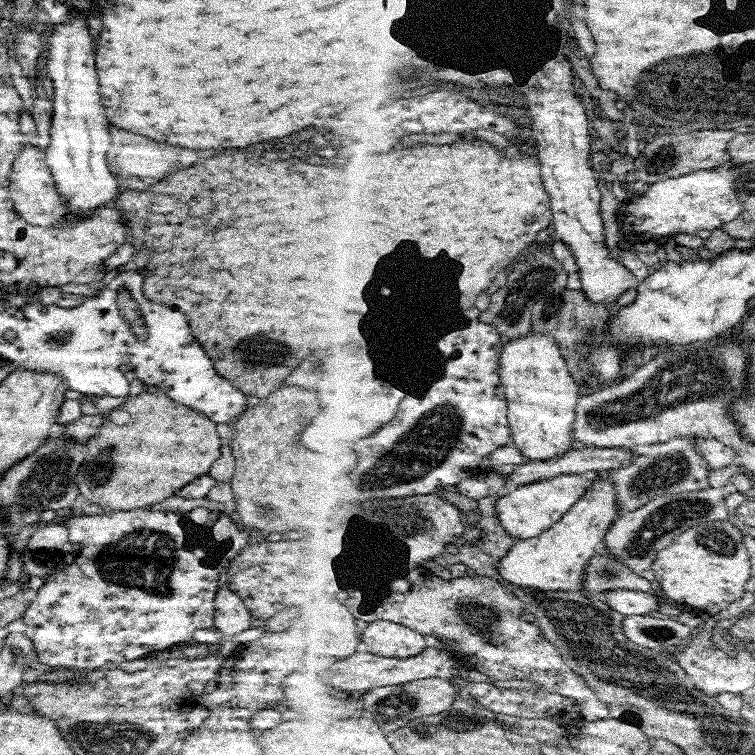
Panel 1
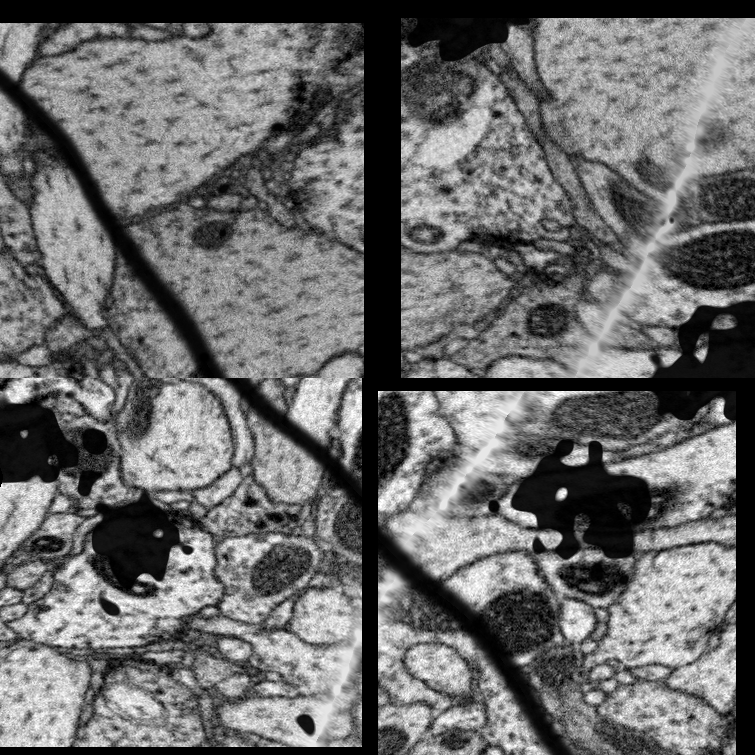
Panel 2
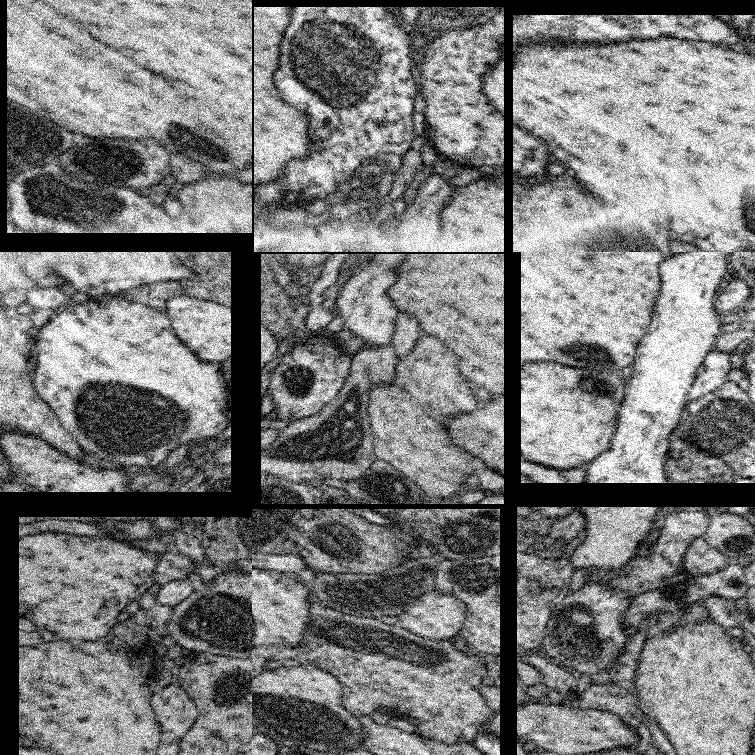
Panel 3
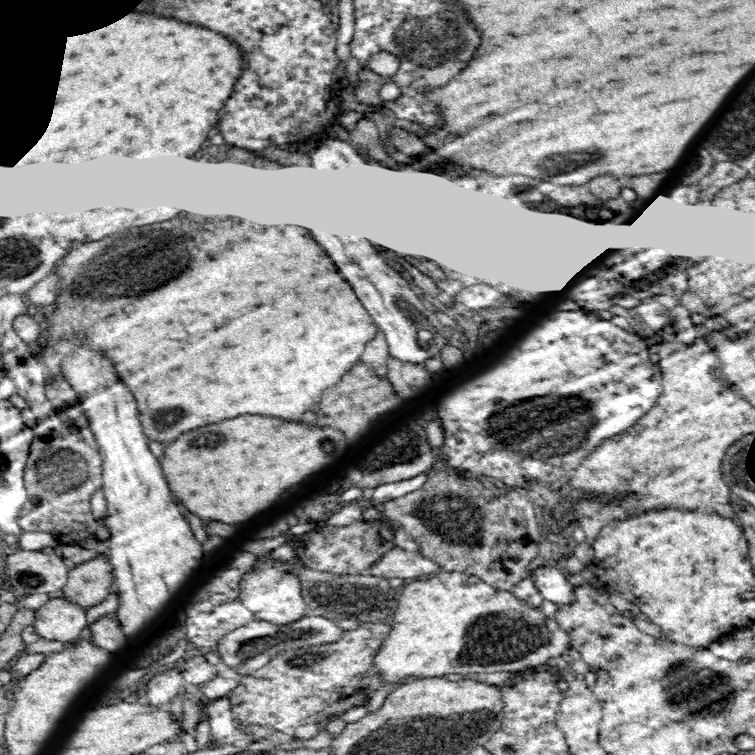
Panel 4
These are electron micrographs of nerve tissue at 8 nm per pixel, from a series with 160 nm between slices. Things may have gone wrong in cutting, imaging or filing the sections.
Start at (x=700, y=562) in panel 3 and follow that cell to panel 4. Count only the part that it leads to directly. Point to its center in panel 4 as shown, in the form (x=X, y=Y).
(x=89, y=583)

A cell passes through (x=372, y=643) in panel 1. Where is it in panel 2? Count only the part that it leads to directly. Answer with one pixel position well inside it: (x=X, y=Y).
(x=442, y=668)

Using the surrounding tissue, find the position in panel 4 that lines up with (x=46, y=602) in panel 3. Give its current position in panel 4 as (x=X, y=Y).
(x=708, y=604)

